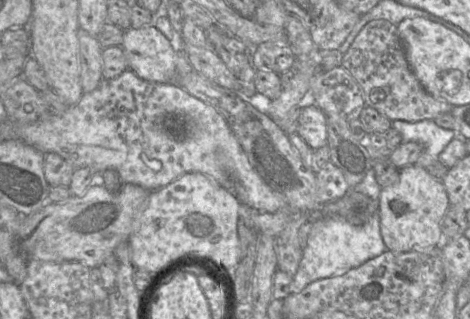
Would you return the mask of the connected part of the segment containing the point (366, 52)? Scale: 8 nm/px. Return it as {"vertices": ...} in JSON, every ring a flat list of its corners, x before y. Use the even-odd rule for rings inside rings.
{"vertices":[[374,19,366,24,342,55,341,65,361,87,365,106,376,109,391,121,434,120,440,114,450,113,454,107,424,90,407,62,397,25,387,20]]}

